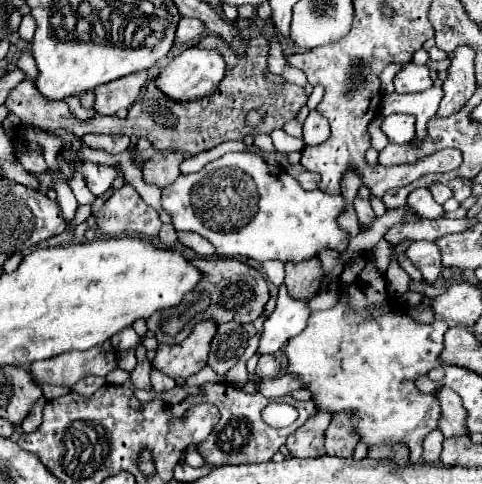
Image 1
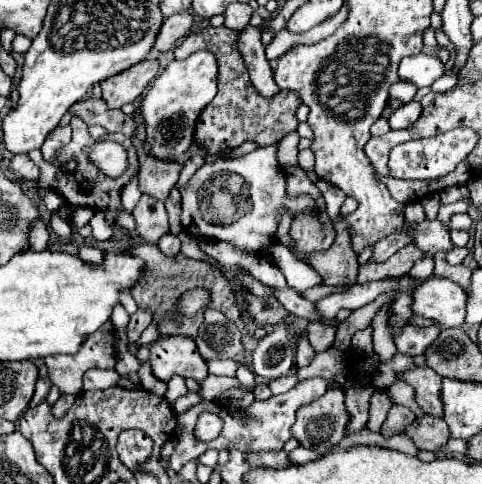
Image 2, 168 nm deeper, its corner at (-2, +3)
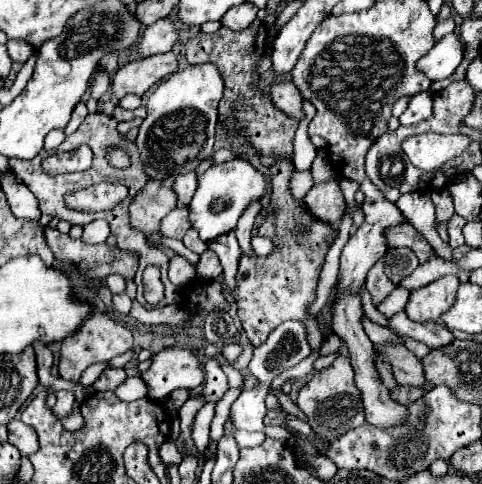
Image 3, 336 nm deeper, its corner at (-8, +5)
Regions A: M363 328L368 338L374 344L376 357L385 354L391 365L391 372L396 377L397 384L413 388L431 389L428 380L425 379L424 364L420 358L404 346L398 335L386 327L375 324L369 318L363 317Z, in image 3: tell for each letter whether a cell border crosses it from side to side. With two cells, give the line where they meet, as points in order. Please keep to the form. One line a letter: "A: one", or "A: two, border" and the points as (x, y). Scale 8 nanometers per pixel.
A: two, border (374, 345), (397, 344), (403, 346)

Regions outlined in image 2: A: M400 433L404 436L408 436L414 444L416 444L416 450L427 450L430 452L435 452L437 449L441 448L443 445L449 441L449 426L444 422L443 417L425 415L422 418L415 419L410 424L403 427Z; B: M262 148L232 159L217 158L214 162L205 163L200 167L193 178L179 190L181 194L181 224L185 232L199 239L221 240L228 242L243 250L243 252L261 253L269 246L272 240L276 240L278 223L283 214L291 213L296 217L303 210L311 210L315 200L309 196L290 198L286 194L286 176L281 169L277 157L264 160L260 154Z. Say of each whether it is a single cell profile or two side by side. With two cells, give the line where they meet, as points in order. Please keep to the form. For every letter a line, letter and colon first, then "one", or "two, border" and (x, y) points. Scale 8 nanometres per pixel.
A: one
B: one

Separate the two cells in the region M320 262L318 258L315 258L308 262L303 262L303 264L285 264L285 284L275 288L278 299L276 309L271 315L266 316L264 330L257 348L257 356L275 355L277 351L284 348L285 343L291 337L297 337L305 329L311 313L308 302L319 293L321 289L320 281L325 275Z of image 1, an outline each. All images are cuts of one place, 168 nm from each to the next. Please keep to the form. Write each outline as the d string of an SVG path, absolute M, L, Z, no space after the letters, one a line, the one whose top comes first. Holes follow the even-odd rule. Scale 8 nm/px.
M315 258L303 264L285 264L285 284L290 298L308 304L319 293L325 275L320 262Z
M286 284L275 288L276 309L266 316L257 356L275 355L291 337L305 329L311 313L308 304L290 298Z

